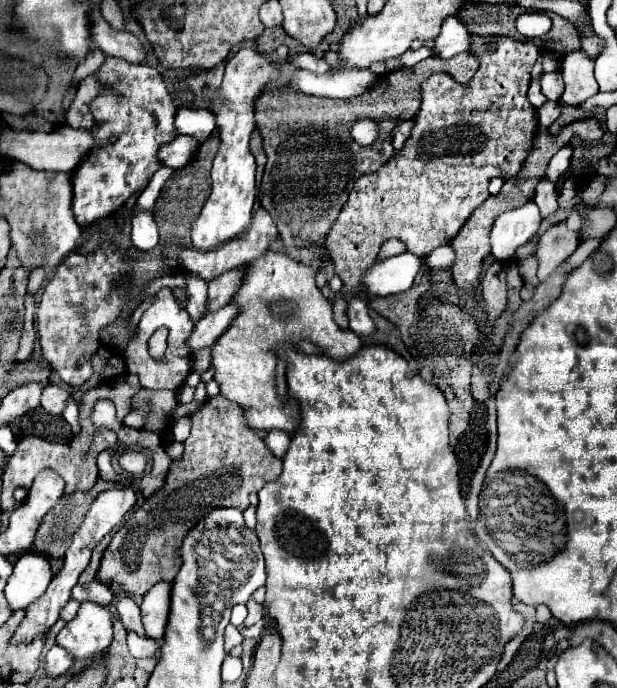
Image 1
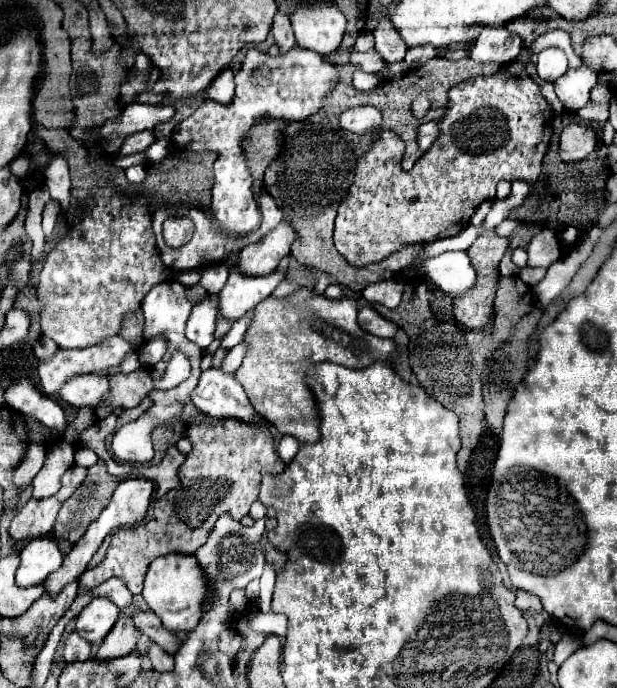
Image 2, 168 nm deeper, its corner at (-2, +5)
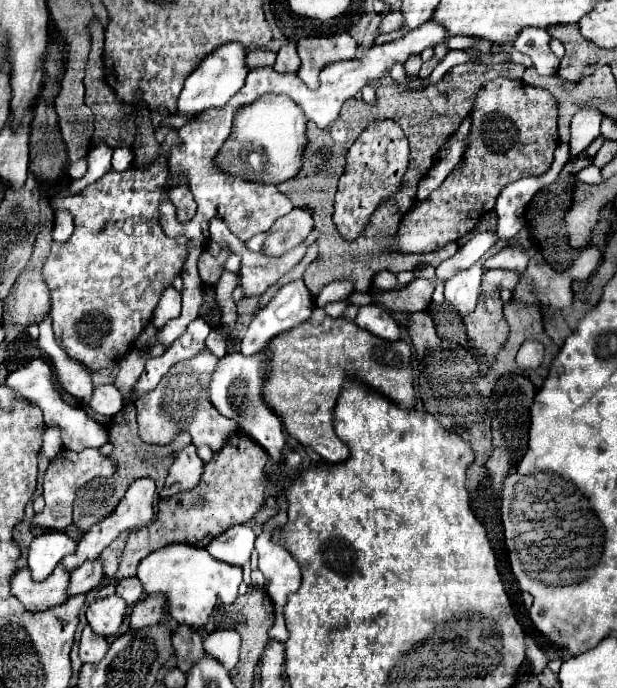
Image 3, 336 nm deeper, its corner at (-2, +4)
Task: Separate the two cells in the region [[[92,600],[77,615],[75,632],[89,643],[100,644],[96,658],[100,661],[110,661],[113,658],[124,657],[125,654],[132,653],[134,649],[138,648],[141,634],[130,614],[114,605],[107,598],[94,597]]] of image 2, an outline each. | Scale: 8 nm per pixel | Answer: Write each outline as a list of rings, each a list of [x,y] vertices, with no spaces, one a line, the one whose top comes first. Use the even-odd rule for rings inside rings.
[[[94,597],[92,600],[77,615],[75,632],[89,643],[101,644],[123,610],[107,598]]]
[[[123,611],[105,640],[101,642],[96,658],[100,661],[110,661],[113,658],[124,657],[138,648],[140,638],[141,634],[134,624],[134,619],[127,611]]]

